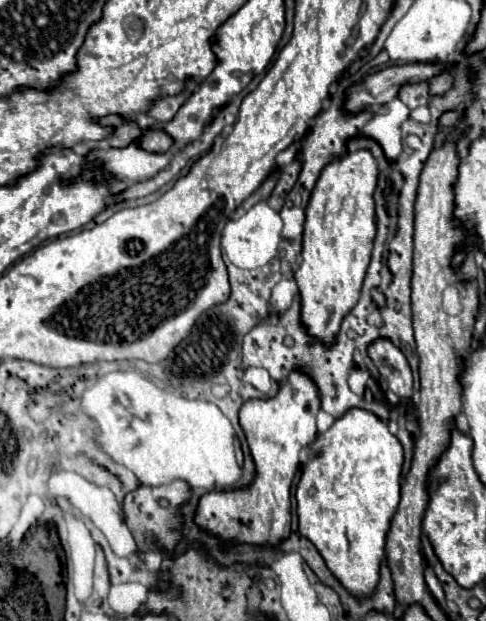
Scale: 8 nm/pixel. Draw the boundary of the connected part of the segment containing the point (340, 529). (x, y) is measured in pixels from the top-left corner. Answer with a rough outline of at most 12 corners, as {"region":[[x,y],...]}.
{"region":[[351,408],[309,448],[299,532],[351,594],[379,580],[403,446]]}

